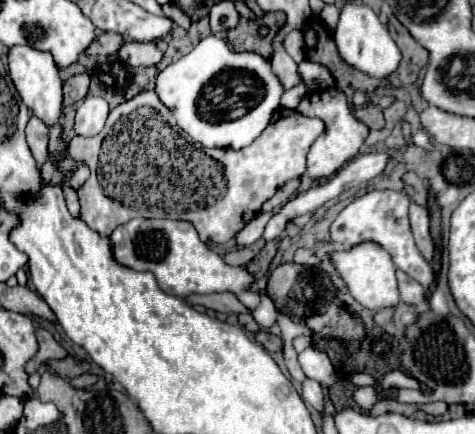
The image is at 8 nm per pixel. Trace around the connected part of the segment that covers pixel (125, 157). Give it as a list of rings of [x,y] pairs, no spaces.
[[[151,90],[137,94],[135,98],[119,104],[109,112],[105,128],[91,140],[71,140],[69,158],[81,164],[87,164],[91,170],[89,180],[79,188],[81,218],[99,234],[109,236],[119,224],[129,222],[131,218],[177,218],[189,220],[203,242],[223,244],[231,240],[255,214],[261,204],[269,200],[277,188],[287,180],[299,178],[305,172],[305,156],[323,132],[323,122],[319,118],[303,116],[295,110],[279,110],[273,122],[261,132],[261,136],[247,148],[203,148],[191,140],[175,122],[171,110],[159,100]]]

